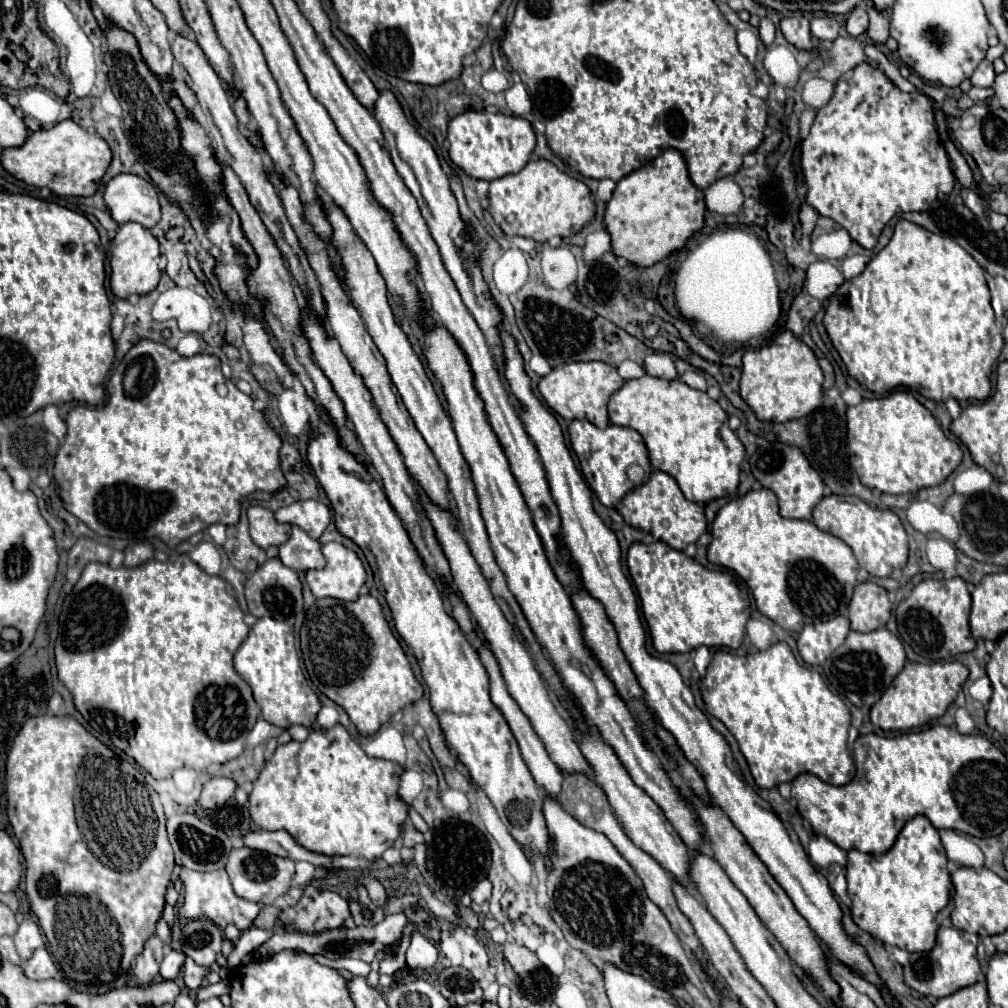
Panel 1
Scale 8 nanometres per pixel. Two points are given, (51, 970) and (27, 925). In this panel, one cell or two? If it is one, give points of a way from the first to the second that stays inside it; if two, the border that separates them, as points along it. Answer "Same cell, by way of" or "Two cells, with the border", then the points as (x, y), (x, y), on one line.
Two cells, with the border (23, 962), (30, 960), (30, 957), (33, 957), (33, 954), (39, 948), (42, 948), (44, 945), (46, 945)

